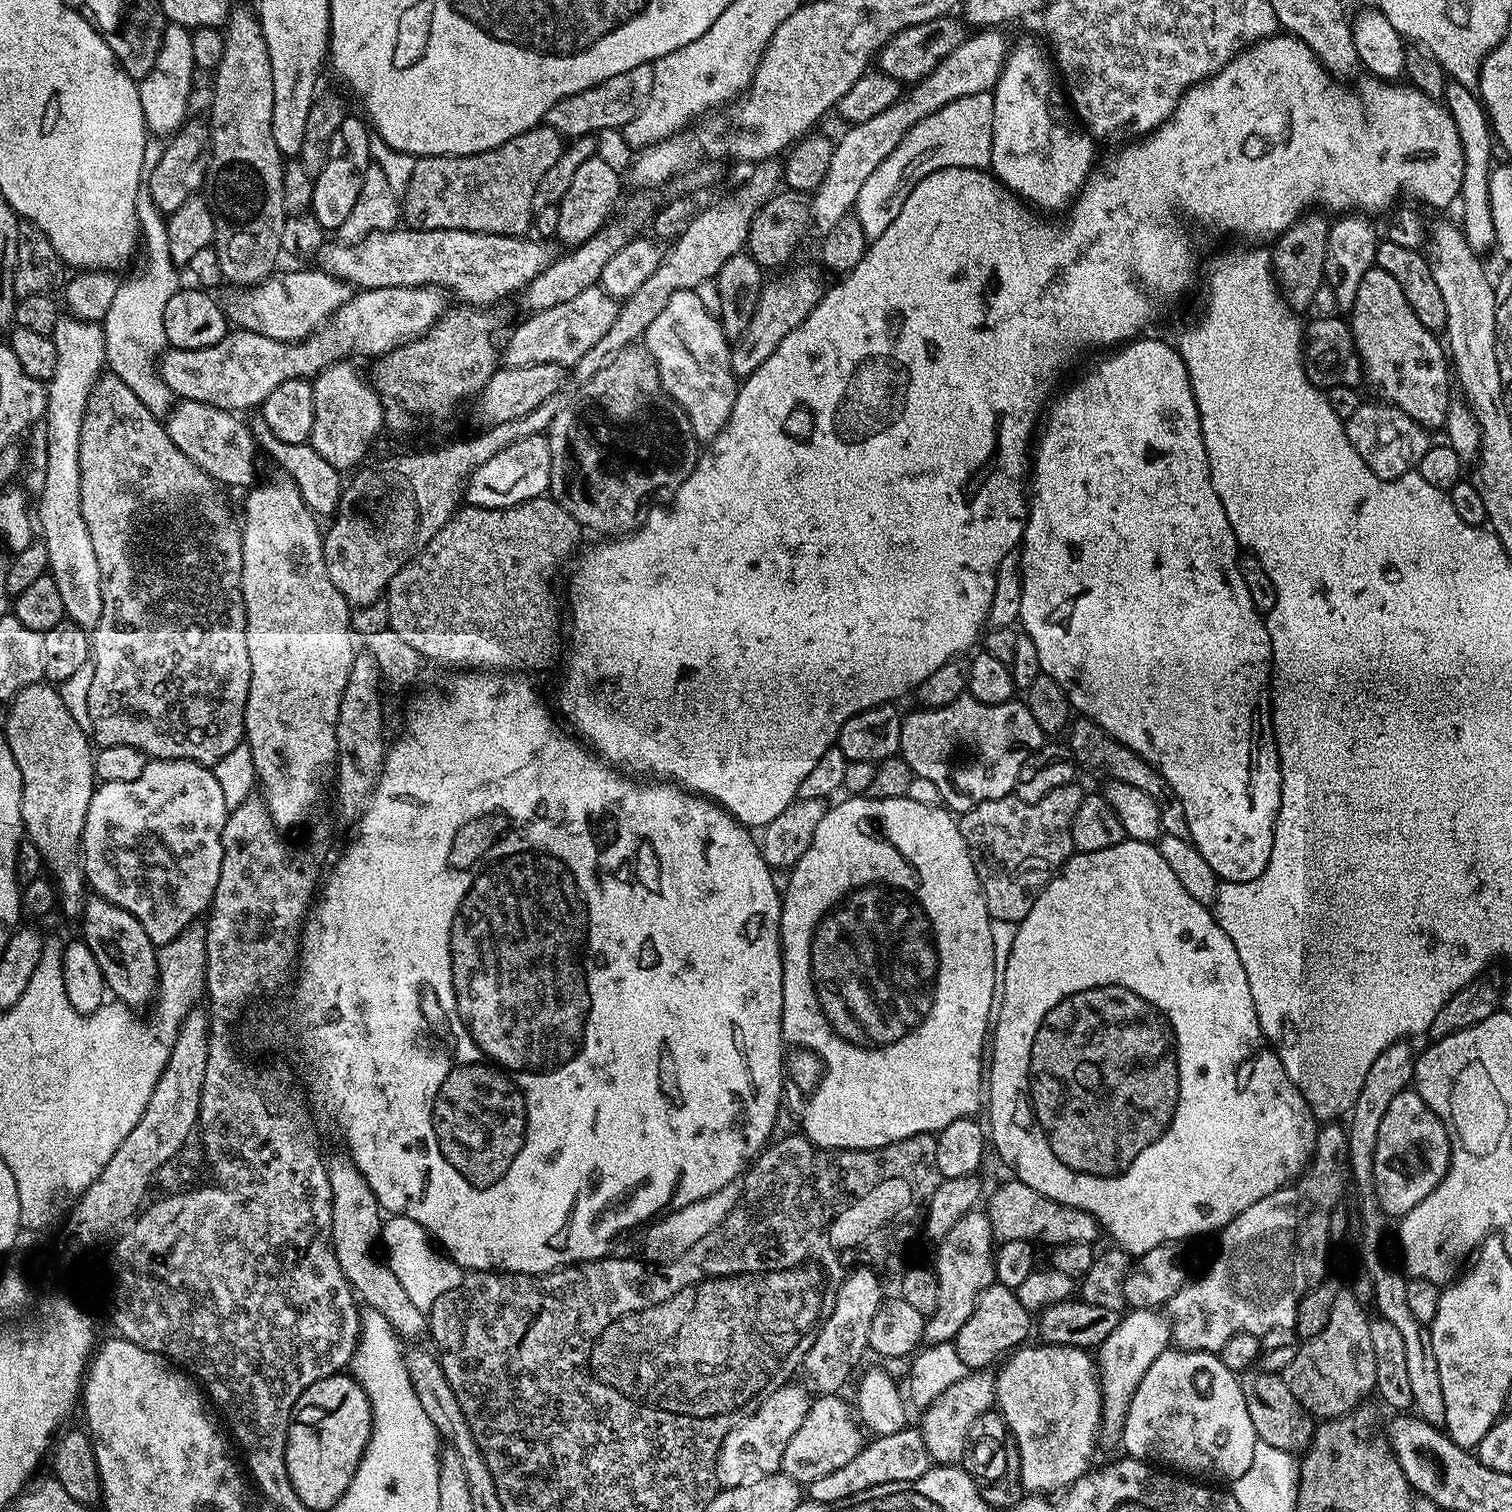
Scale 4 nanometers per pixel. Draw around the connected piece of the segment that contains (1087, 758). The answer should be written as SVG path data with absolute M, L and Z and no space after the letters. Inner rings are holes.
M1076 718L1071 721L1066 732L1066 743L1068 749L1076 759L1077 765L1088 772L1097 772L1100 776L1121 780L1132 786L1138 787L1143 793L1148 794L1158 806L1161 812L1161 826L1165 833L1174 835L1176 838L1189 839L1188 823L1186 822L1186 810L1182 810L1182 802L1178 802L1178 794L1170 790L1170 782L1150 766L1134 750L1130 750L1122 742L1118 742L1110 733L1104 732L1102 726L1087 718ZM1068 736L1068 737L1067 737Z

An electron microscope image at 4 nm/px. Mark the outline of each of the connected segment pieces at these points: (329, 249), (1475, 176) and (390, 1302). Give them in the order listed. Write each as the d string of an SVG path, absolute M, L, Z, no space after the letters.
M397 226L389 232L372 232L351 242L324 242L314 260L319 271L343 280L357 289L443 288L468 306L492 306L511 292L519 293L552 263L551 243L524 236L495 236L489 232L467 232L461 228L417 230Z
M1449 81L1444 87L1443 103L1448 113L1454 118L1454 124L1458 129L1459 141L1462 142L1463 152L1463 178L1460 187L1460 207L1462 206L1462 222L1460 228L1467 240L1467 244L1471 246L1477 254L1484 254L1484 251L1495 247L1495 228L1493 226L1491 208L1489 206L1489 176L1493 167L1492 160L1492 144L1494 148L1494 137L1491 133L1491 124L1488 121L1487 112L1484 111L1483 104L1479 101L1479 97L1473 89L1464 87L1456 81Z
M347 1154L329 1155L326 1163L332 1191L332 1249L338 1258L338 1266L342 1266L346 1282L363 1303L364 1300L368 1303L371 1311L392 1321L393 1328L401 1337L409 1336L412 1342L419 1341L416 1339L426 1332L426 1313L410 1302L410 1294L406 1294L402 1282L394 1278L394 1270L387 1262L376 1260L372 1253L372 1247L375 1244L377 1247L382 1232L382 1209L378 1198L374 1198L374 1190L370 1190L370 1182L362 1178L358 1166Z

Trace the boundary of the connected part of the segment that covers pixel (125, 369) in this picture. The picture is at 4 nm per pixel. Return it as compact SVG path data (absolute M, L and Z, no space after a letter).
M146 194L136 199L136 217L140 223L142 237L142 256L140 272L136 272L127 281L121 283L118 294L114 294L114 303L106 310L106 318L102 321L106 338L105 361L113 373L136 389L138 398L156 416L167 417L172 410L174 397L166 382L160 377L154 361L165 351L168 339L164 315L166 302L170 302L173 294L182 287L178 266L170 258L170 238L165 213L154 206L154 202Z

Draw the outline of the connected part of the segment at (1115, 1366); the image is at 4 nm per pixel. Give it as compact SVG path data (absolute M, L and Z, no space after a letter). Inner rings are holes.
M1133 1308L1125 1311L1110 1336L1098 1347L1098 1375L1102 1394L1099 1443L1121 1443L1126 1414L1130 1410L1130 1398L1142 1382L1142 1374L1154 1366L1154 1358L1169 1351L1172 1344L1173 1321L1163 1311L1155 1308ZM1100 1354L1100 1356L1099 1356Z

